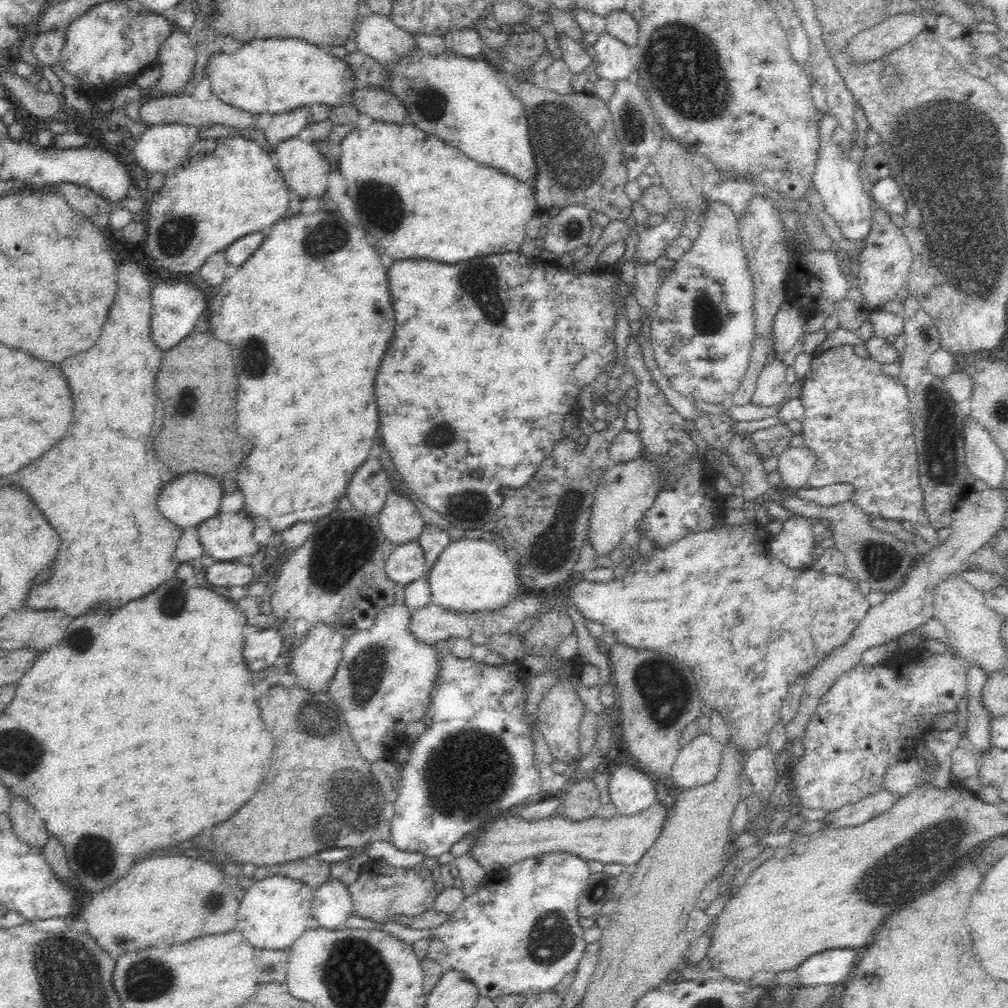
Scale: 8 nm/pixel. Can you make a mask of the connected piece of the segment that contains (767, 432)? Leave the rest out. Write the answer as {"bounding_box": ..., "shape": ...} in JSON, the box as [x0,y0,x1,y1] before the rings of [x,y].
{"bounding_box":[751,423,793,460],"shape":[[[780,423],[752,432],[751,446],[761,460],[770,458],[770,456],[778,457],[783,450],[789,447],[792,436],[793,432],[790,431],[787,424]]]}

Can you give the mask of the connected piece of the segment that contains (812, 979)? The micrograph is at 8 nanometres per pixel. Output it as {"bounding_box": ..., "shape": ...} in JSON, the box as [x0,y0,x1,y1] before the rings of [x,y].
{"bounding_box":[795,948,859,986],"shape":[[[845,948],[828,949],[813,954],[795,968],[798,983],[801,986],[818,986],[846,982],[859,955],[859,950]]]}

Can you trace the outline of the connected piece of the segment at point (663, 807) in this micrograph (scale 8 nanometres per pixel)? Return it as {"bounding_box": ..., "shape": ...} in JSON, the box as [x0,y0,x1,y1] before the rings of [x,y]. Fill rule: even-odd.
{"bounding_box":[468,800,669,875],"shape":[[[658,800],[638,814],[615,815],[612,818],[597,815],[579,822],[570,821],[558,815],[528,822],[516,812],[508,813],[490,821],[486,828],[475,834],[476,842],[470,847],[468,855],[474,857],[488,875],[507,869],[523,858],[554,851],[576,854],[586,862],[597,861],[604,865],[619,864],[626,869],[632,869],[656,842],[658,835],[664,829],[664,824],[668,821],[668,815],[669,803]]]}

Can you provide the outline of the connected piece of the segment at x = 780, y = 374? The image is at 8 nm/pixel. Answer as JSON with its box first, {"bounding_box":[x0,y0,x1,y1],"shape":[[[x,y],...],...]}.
{"bounding_box":[752,359,789,407],"shape":[[[771,359],[758,375],[754,392],[752,393],[752,405],[758,407],[779,406],[785,402],[784,394],[789,389],[786,383],[786,365],[778,359]]]}

